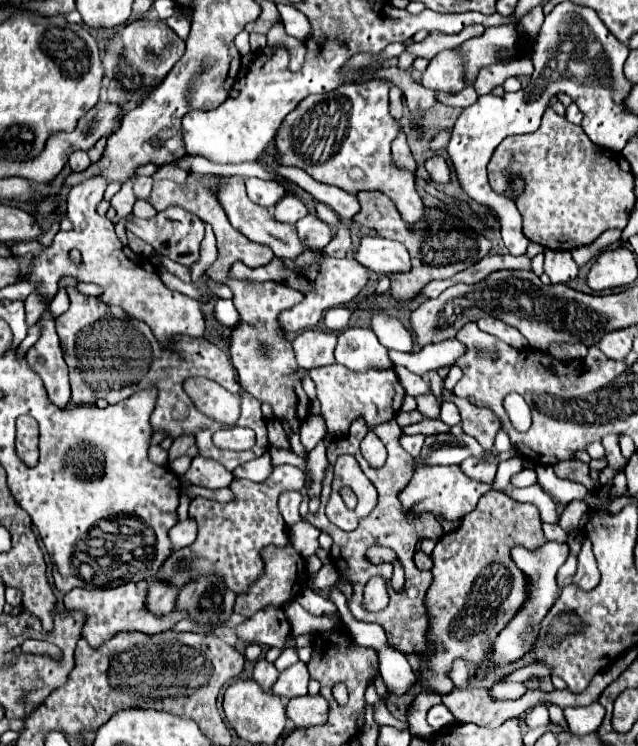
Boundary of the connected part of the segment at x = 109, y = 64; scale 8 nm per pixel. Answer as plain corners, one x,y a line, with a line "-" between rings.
138,18
120,26
116,34
106,40
106,56
102,58
104,76
108,80
108,102
118,104
122,114
140,106
140,102
144,102
144,98
156,86
160,86
160,82
168,76
174,64
182,58
182,54
184,40
180,40
176,32
168,28
168,24
162,20

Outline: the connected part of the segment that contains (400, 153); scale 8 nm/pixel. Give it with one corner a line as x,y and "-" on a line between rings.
400,132
398,138
392,142
392,160
400,168
406,168
406,170
416,172
416,162
414,162
414,158
410,154
410,148
406,144
406,134
404,132

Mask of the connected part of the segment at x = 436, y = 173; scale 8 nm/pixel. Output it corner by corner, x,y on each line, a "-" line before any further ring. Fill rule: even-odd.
434,154
432,158
428,158
426,162
424,162
424,168
426,168
426,172
430,174
430,180
434,182
434,184
448,184
451,180
451,169
446,162
446,158
444,156
440,156
440,154

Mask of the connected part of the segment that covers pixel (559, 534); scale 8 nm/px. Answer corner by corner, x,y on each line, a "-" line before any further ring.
543,523
542,529
547,540
567,543
570,534
566,533
558,523

